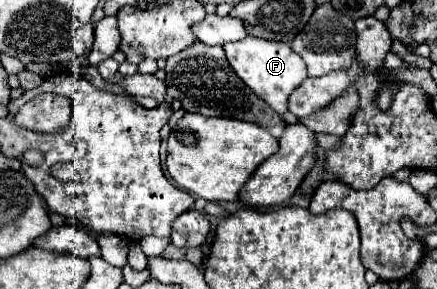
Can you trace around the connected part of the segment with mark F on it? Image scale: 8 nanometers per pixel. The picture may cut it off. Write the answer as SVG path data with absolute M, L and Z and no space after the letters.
M245 36L243 40L229 42L223 48L235 74L273 110L277 110L279 114L285 114L289 94L307 78L303 58L299 58L299 54L295 54L291 46L285 42L269 42L255 36Z

